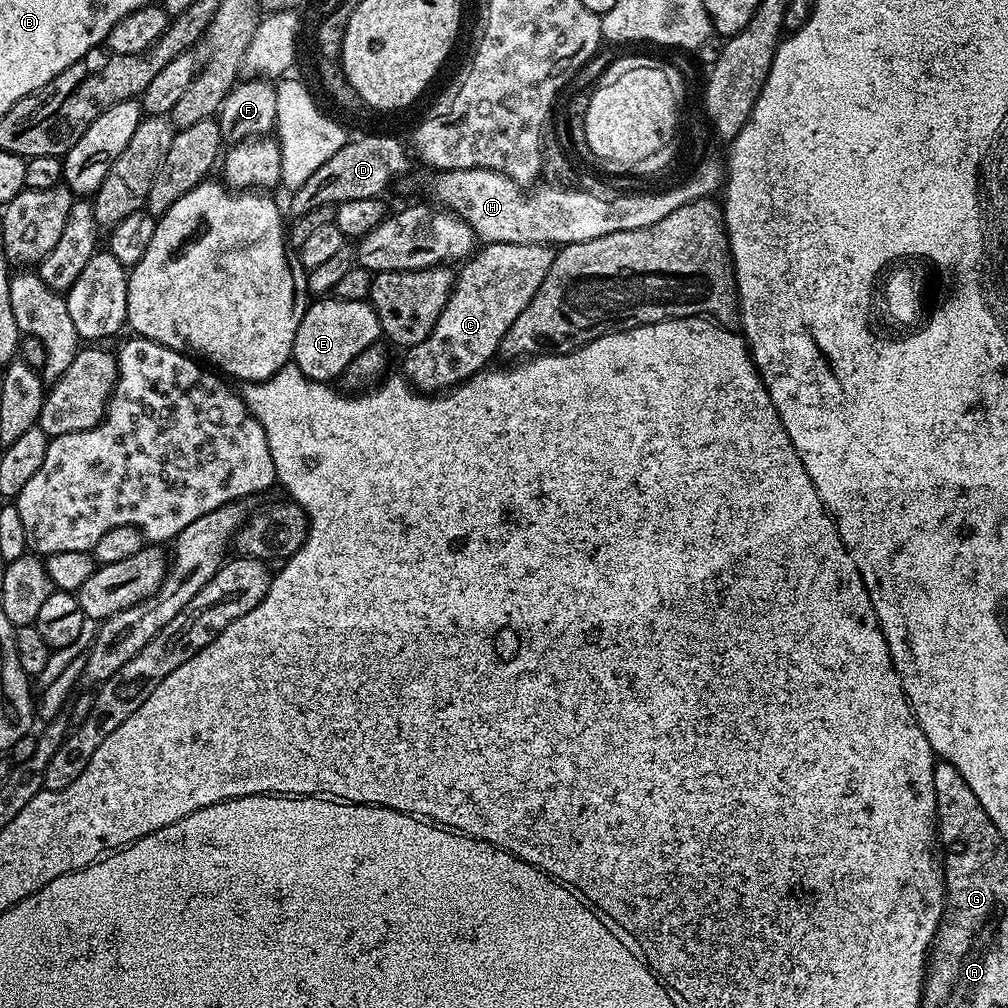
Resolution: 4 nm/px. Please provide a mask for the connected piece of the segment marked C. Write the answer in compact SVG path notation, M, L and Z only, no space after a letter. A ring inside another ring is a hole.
M484 244L479 250L473 251L455 273L452 292L434 330L430 330L422 342L403 353L404 379L418 392L443 394L489 367L491 360L488 359L499 353L506 330L514 326L514 318L518 318L518 314L530 306L530 298L534 298L538 286L542 286L542 278L546 278L546 270L550 270L553 255L553 249L547 244Z

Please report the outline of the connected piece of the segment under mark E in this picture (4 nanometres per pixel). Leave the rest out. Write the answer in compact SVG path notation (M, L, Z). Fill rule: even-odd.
M316 298L305 307L302 322L298 322L291 363L296 364L308 380L332 382L335 376L336 379L343 377L350 364L364 350L373 347L381 336L378 314L367 299Z

